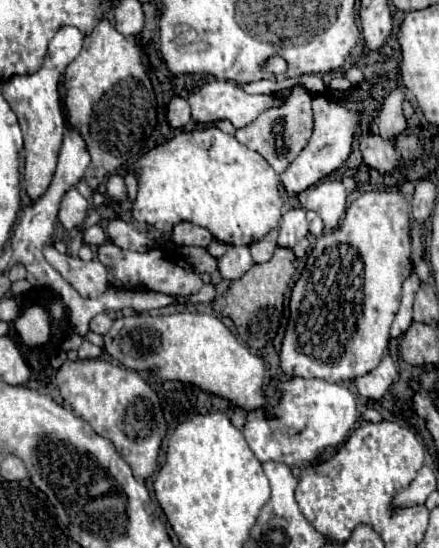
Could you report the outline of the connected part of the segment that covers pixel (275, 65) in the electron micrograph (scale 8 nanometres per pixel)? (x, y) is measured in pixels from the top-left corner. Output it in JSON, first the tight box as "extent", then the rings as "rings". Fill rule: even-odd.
{"extent":[265,55,287,73],"rings":[[[273,55],[265,61],[265,71],[269,73],[285,73],[287,71],[287,61],[281,55]]]}

